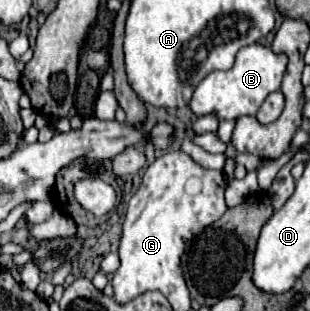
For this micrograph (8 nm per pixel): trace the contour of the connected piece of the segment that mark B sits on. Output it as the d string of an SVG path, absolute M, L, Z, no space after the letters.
M250 44L244 46L238 56L236 64L230 70L214 70L210 72L194 90L190 100L190 108L196 116L204 116L216 112L220 120L236 120L240 116L254 116L260 104L266 100L270 92L280 90L282 74L286 70L288 58L284 54L274 54L268 46Z

